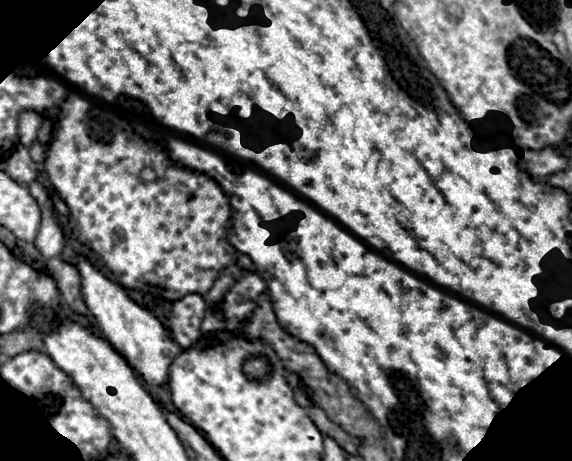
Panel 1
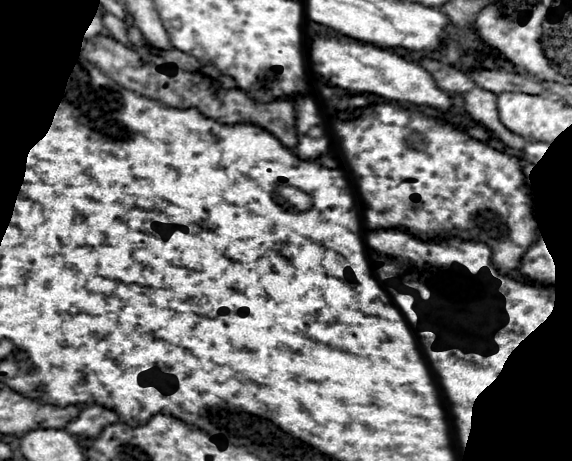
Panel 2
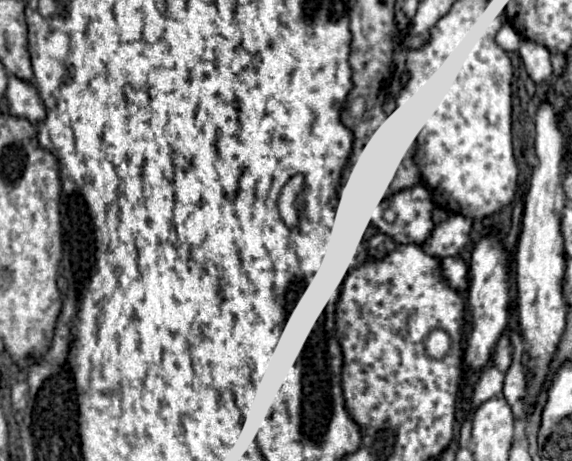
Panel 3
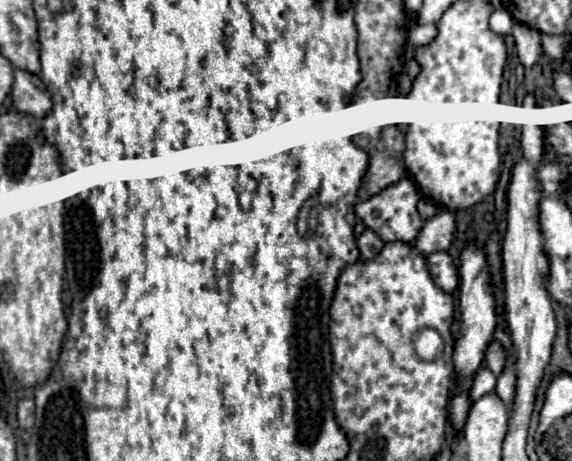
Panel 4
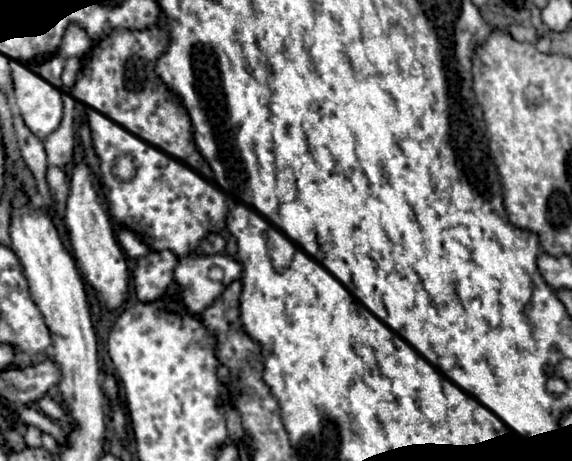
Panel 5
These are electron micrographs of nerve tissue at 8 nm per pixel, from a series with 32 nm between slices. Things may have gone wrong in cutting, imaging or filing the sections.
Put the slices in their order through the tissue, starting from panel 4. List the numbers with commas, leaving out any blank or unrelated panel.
4, 3, 5, 2, 1

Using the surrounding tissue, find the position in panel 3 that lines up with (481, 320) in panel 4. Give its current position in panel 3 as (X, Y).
(491, 319)

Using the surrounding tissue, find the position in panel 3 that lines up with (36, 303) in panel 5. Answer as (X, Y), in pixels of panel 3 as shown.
(566, 252)

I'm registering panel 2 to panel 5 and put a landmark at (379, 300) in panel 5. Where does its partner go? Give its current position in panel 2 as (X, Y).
(188, 265)

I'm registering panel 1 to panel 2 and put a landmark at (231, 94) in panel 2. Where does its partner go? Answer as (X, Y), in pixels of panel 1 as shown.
(292, 369)

